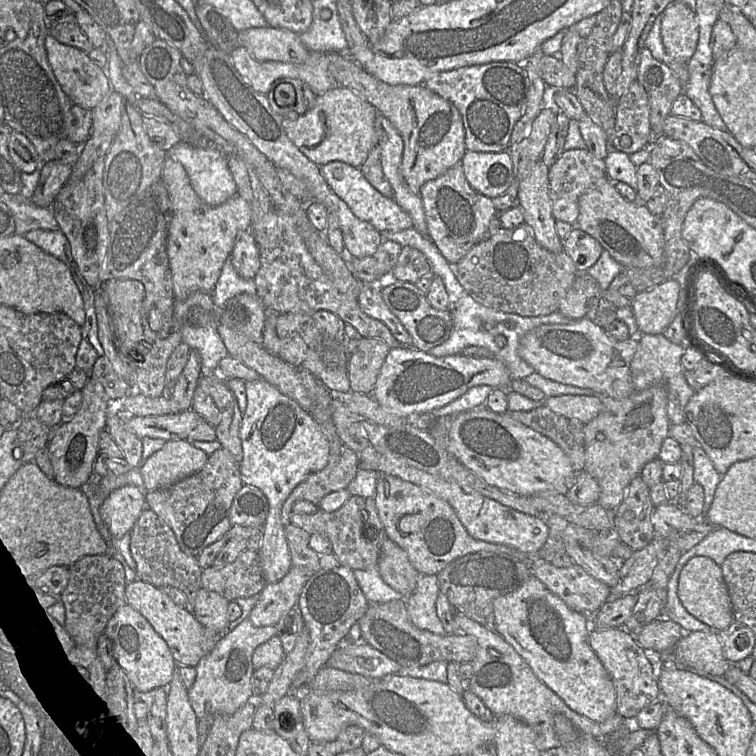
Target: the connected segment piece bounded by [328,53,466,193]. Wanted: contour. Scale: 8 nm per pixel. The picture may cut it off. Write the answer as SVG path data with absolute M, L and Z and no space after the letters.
M340 53L328 54L328 67L338 86L349 88L372 104L378 113L385 116L398 130L404 143L401 173L409 188L420 193L424 183L443 174L454 165L461 163L466 152L465 130L458 109L448 100L420 85L390 85L367 73L355 60Z

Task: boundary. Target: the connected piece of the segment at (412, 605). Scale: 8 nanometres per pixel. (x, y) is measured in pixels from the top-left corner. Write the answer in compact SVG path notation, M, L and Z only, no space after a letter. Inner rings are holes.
M418 574L415 590L406 599L411 622L419 629L444 636L446 632L436 612L440 589L437 575Z

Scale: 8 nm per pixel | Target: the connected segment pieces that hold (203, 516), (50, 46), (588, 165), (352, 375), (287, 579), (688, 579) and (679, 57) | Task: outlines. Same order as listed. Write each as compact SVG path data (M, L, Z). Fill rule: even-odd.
M221 447L208 456L207 462L198 472L168 487L146 492L147 507L169 525L184 553L198 557L232 528L230 508L244 485L239 465L232 454Z
M50 34L45 38L45 49L58 83L73 104L94 109L112 91L107 71L97 66L84 51L62 44Z
M571 149L564 151L557 161L549 168L549 197L552 215L556 221L567 222L576 226L579 215L578 200L596 183L601 183L607 177L605 161L595 157L589 150Z
M359 338L355 350L349 353L347 372L353 393L371 395L389 346L381 339Z
M292 566L277 583L266 584L249 614L255 627L275 626L283 615L297 608L298 599L310 575L302 568Z
M695 556L687 561L679 575L677 594L692 616L714 629L725 630L734 621L732 603L721 567L709 557Z
M673 1L662 13L661 38L668 59L687 64L698 40L696 12Z

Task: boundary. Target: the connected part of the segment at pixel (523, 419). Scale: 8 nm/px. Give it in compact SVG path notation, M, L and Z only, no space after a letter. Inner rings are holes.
M543 404L530 411L507 410L504 414L551 439L565 452L576 472L584 470L584 424L579 420L556 414Z

